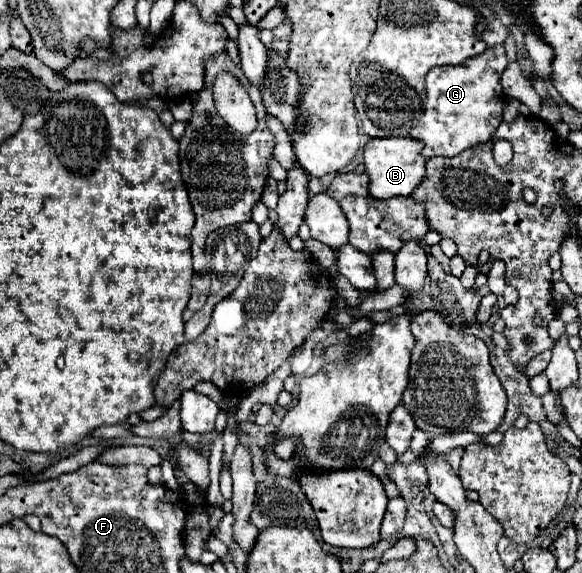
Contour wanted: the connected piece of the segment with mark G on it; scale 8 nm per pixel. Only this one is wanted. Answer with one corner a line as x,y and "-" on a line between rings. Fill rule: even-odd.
503,45
487,47
481,55
471,57
465,65
447,65
431,69
425,81
427,97
421,121
409,131
409,137
425,143
423,157
455,157
465,149
473,149
493,139
495,129
503,121
501,111
505,103
501,73
509,65

